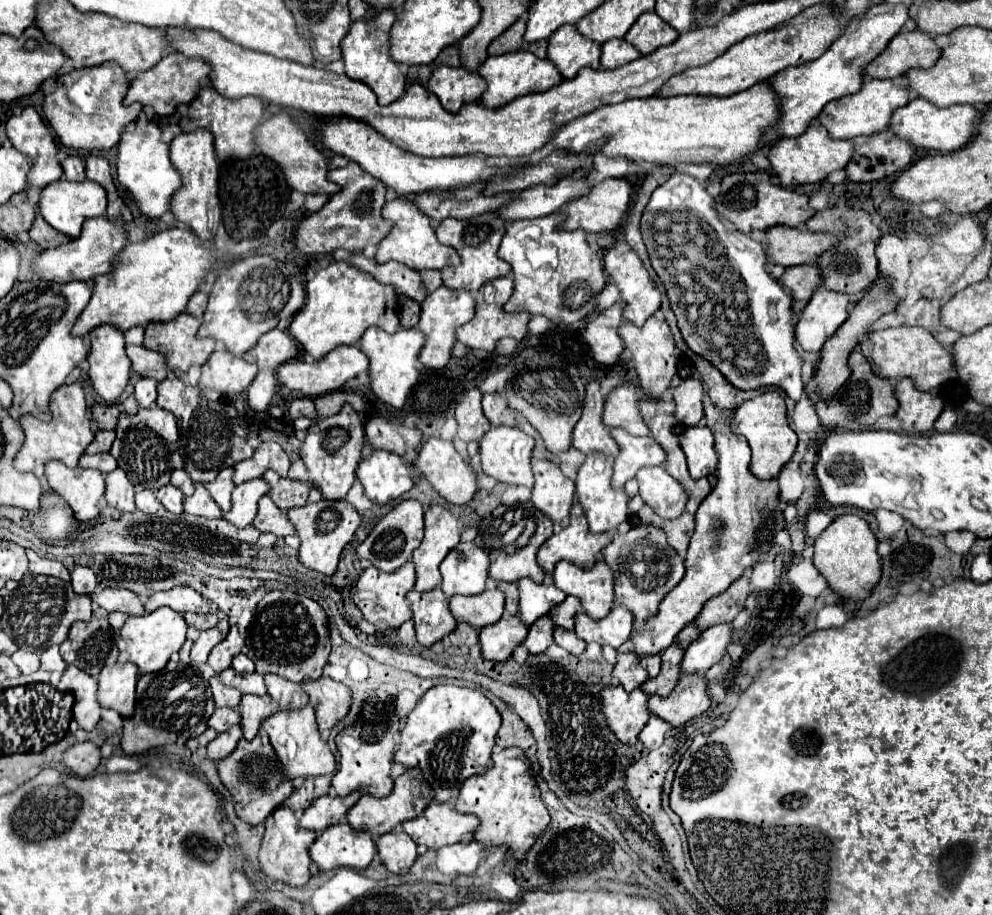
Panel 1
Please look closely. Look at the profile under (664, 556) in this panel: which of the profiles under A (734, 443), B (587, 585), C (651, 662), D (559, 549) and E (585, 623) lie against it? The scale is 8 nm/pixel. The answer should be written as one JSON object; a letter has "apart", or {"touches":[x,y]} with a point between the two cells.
{"A":{"touches":[669,592]},"B":{"touches":[613,577]},"C":"apart","D":{"touches":[606,545]},"E":{"touches":[626,608]}}

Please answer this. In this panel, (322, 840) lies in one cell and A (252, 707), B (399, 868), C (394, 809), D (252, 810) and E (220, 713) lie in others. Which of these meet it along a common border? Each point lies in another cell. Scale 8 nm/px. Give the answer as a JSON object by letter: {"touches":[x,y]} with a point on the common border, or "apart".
{"A":"apart","B":{"touches":[376,844]},"C":{"touches":[360,829]},"D":"apart","E":"apart"}

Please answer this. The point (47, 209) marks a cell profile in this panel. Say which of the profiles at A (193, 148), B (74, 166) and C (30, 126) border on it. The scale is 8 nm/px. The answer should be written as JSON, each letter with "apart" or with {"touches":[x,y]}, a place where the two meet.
{"A":"apart","B":{"touches":[73,180]},"C":{"touches":[52,182]}}

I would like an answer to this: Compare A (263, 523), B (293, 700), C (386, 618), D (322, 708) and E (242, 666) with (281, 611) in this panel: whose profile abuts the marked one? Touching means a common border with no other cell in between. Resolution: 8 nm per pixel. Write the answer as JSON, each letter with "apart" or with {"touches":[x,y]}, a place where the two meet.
{"A":"apart","B":{"touches":[283,677]},"C":"apart","D":{"touches":[311,678]},"E":{"touches":[251,659]}}

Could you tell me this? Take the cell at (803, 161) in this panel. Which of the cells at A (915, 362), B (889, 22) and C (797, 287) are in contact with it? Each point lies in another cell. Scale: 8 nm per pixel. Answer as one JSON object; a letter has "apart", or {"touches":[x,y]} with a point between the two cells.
{"A":"apart","B":{"touches":[793,136]},"C":"apart"}

